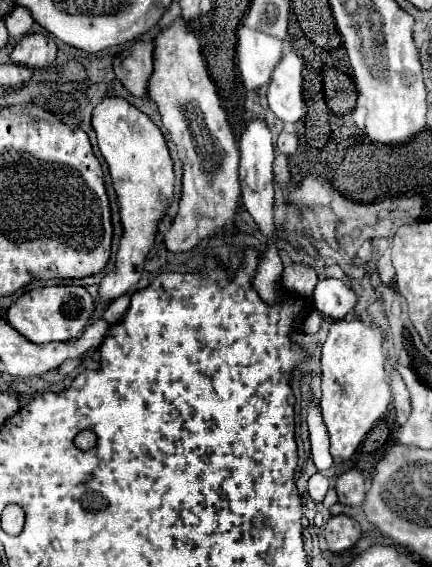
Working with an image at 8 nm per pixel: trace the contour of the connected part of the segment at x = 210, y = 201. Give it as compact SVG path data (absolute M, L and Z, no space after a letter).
M182 17L160 29L154 39L154 69L148 79L148 99L156 103L184 165L180 209L164 243L168 251L186 253L200 241L226 233L228 223L236 223L240 211L240 151L228 117L220 107L216 87L206 71L200 41Z

